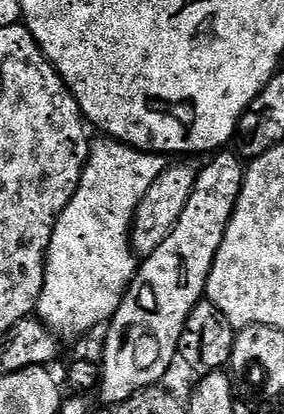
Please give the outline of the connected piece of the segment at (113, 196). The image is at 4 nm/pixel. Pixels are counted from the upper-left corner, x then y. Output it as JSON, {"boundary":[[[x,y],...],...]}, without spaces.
{"boundary":[[[99,137],[90,144],[88,156],[74,195],[54,223],[50,248],[46,250],[46,274],[36,306],[37,320],[51,333],[62,337],[78,337],[89,329],[105,326],[120,307],[127,287],[134,280],[136,257],[131,248],[131,226],[140,199],[167,168],[169,160],[161,154],[145,153],[113,138]]]}

